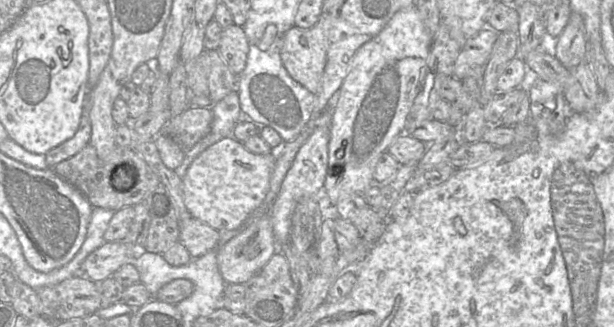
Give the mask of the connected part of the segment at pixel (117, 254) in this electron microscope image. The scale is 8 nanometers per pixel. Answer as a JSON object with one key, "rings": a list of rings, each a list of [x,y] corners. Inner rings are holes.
{"rings":[[[104,242],[90,253],[76,271],[75,277],[100,282],[111,277],[121,266],[134,265],[134,259],[147,251],[143,246],[130,246],[124,242]]]}

